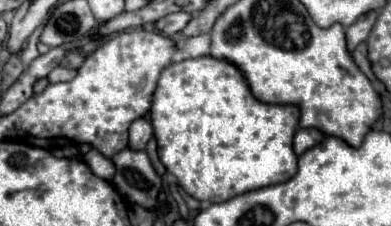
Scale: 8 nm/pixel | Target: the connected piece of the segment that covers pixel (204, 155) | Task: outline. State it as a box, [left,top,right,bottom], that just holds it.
[151,57,299,203]

